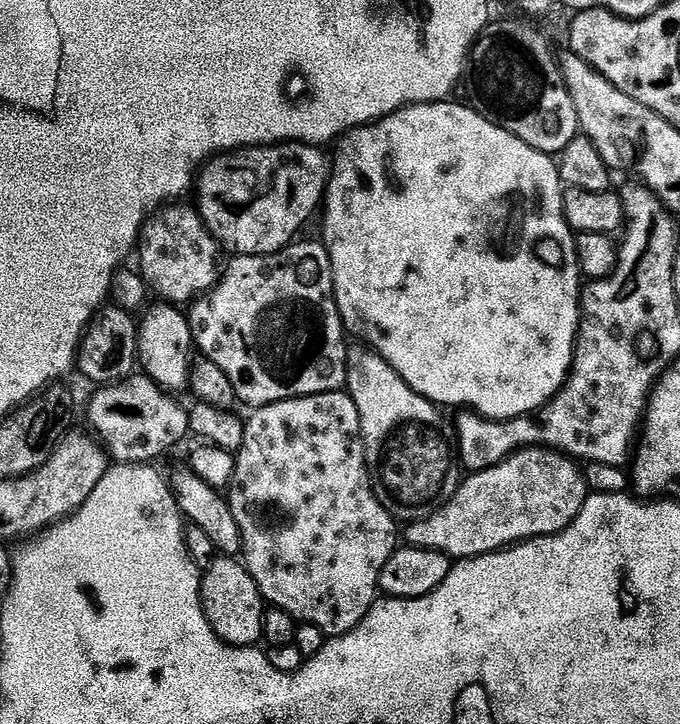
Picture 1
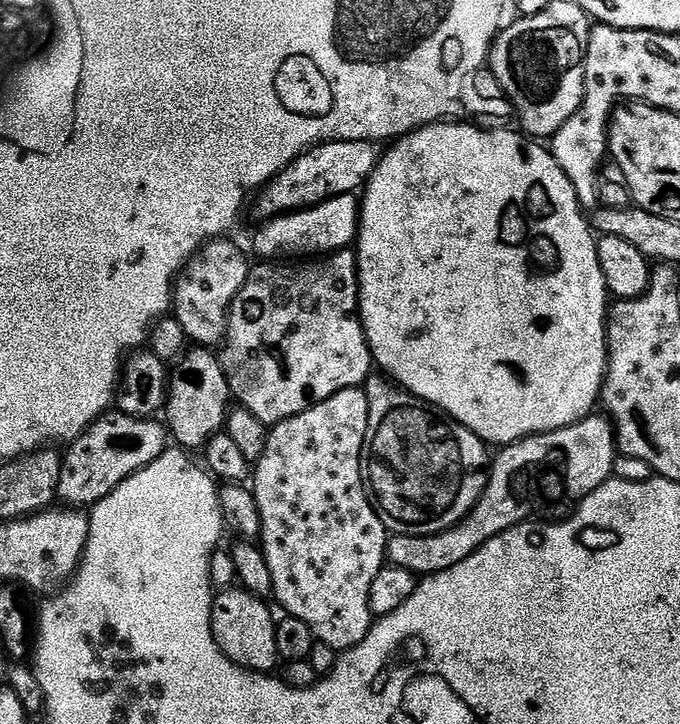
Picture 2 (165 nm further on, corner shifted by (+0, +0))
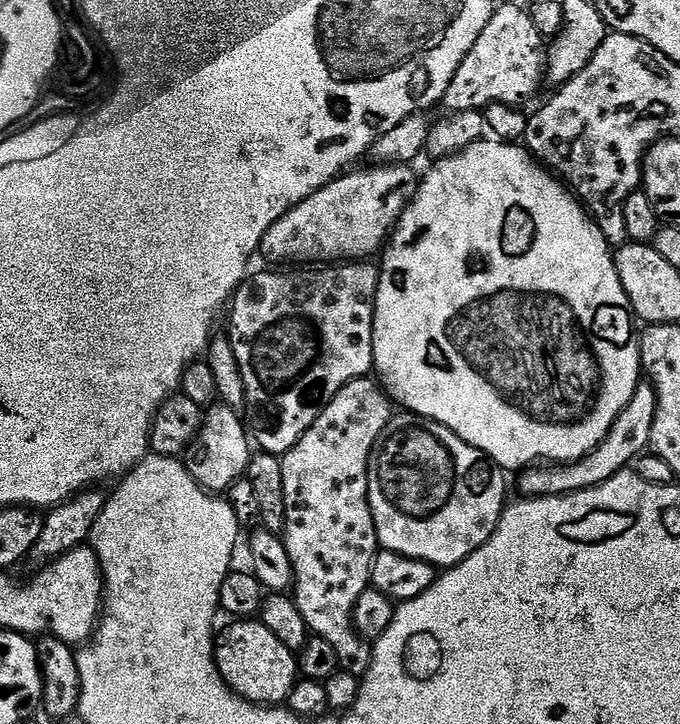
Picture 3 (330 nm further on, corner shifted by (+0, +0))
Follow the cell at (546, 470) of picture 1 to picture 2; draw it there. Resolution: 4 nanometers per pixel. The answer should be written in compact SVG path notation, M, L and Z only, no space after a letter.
M593 414L570 428L544 432L541 436L528 436L517 444L501 447L500 457L491 461L488 485L477 502L476 509L451 531L440 532L437 536L392 536L388 541L387 563L393 568L414 572L420 578L435 576L437 572L445 572L466 562L466 558L483 548L485 542L510 530L515 524L523 524L532 517L563 517L569 509L579 505L580 501L613 479L618 463L618 440L613 425L599 416L601 415Z

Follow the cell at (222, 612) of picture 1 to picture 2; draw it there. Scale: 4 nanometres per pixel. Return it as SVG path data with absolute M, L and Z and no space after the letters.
M243 590L219 593L212 606L212 633L226 658L250 672L268 674L280 660L280 647L276 641L277 621L272 620L272 612L264 604L261 597Z

